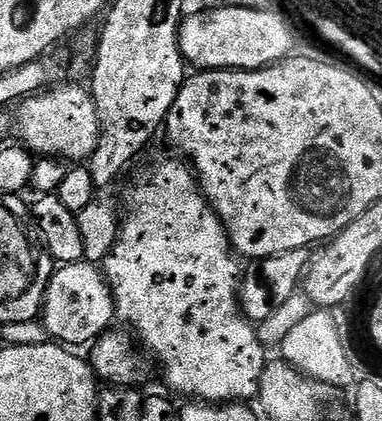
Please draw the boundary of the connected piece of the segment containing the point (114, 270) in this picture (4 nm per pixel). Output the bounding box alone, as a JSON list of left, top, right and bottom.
[103,160,267,404]

